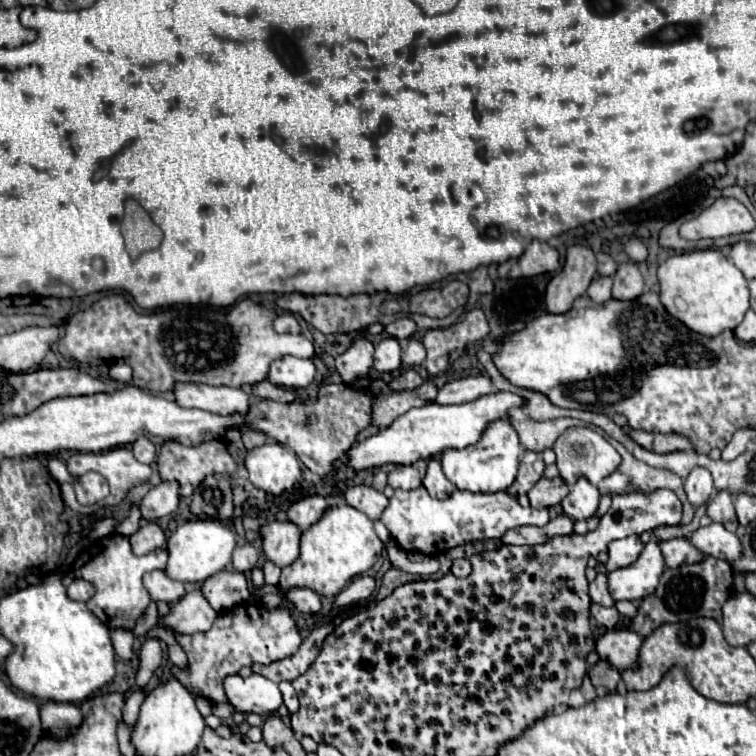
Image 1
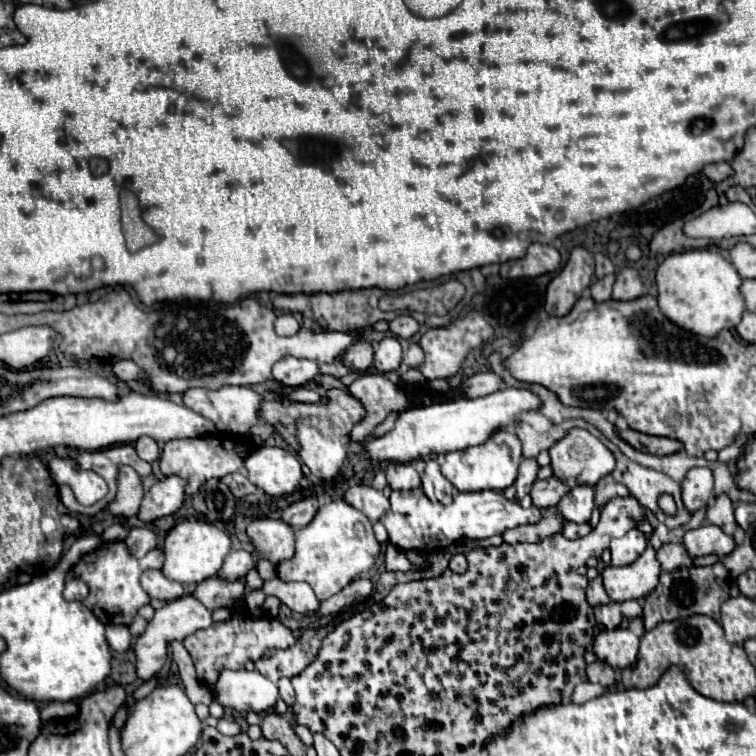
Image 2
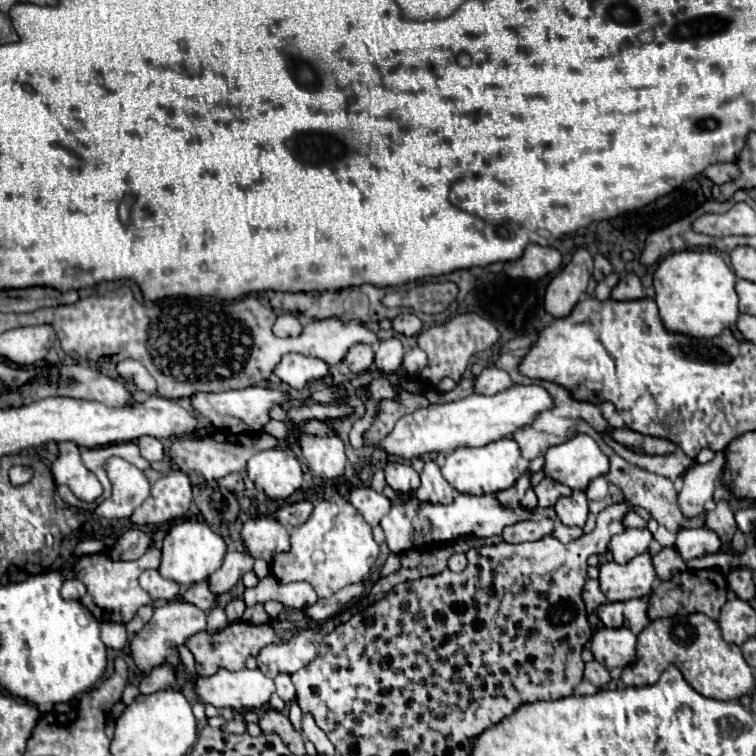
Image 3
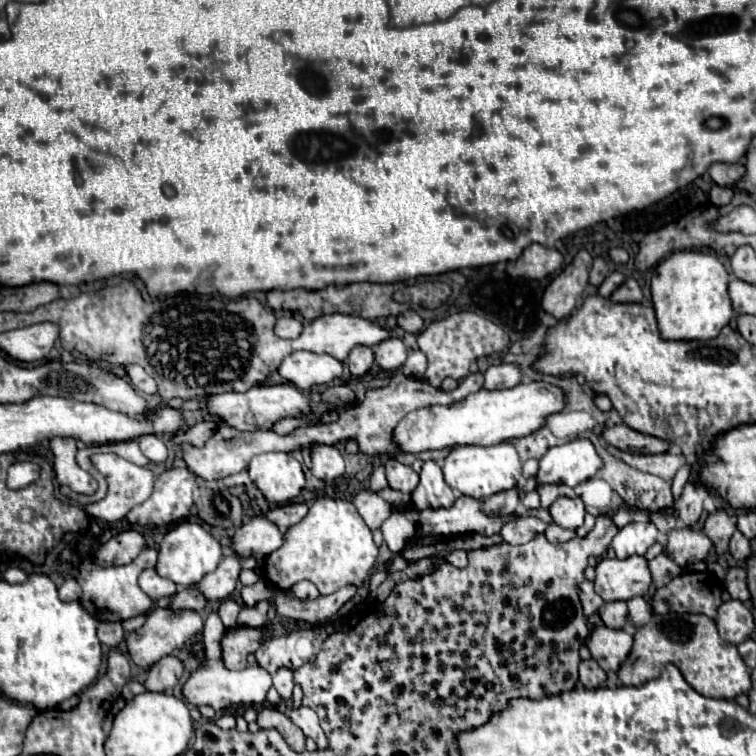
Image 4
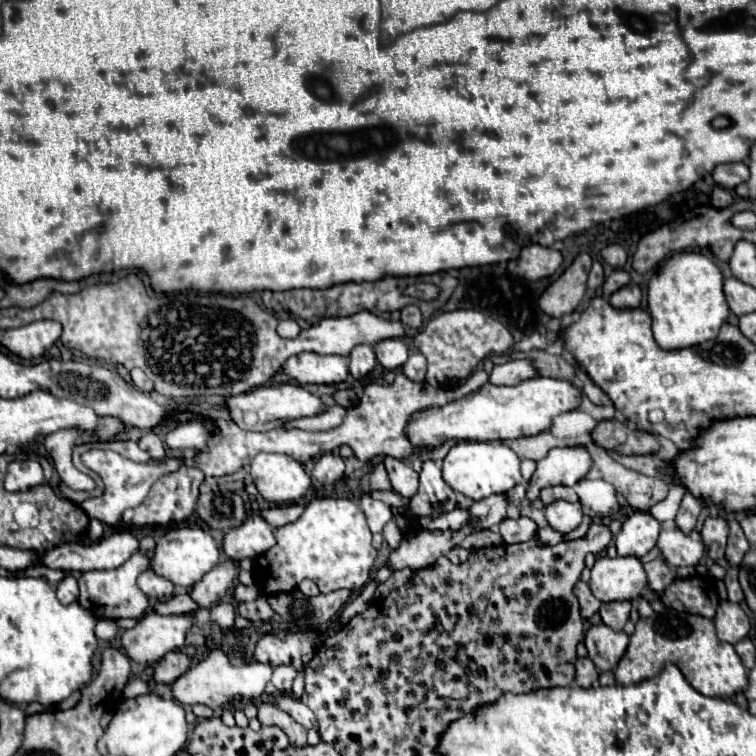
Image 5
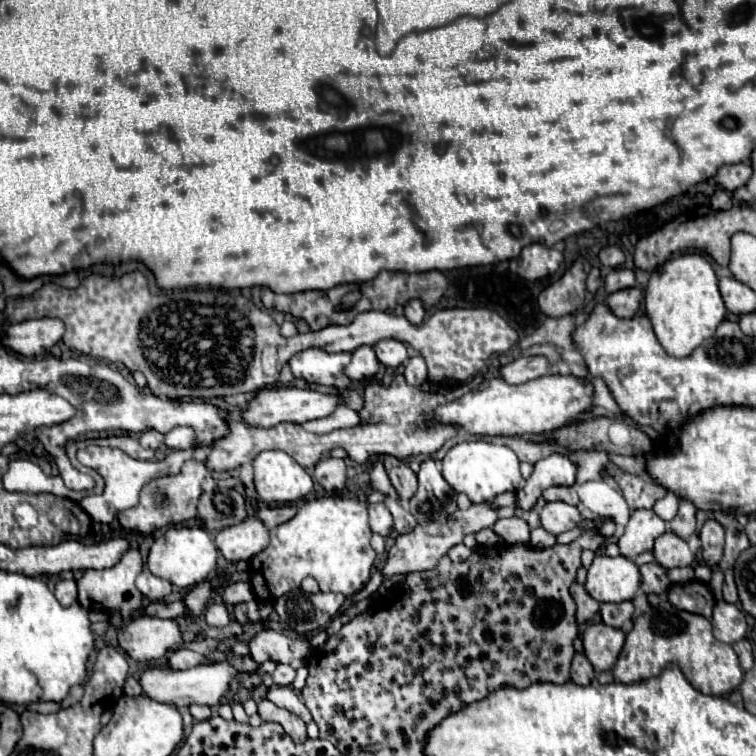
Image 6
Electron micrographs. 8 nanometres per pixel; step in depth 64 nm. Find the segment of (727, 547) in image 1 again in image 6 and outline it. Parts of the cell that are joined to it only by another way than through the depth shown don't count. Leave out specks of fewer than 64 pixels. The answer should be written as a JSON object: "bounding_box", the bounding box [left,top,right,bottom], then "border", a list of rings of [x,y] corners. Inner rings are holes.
{"bounding_box":[654,532,696,570],"border":[[[664,532],[654,544],[654,556],[660,566],[666,570],[676,566],[690,566],[696,558],[696,552],[688,546],[688,542],[674,532]]]}

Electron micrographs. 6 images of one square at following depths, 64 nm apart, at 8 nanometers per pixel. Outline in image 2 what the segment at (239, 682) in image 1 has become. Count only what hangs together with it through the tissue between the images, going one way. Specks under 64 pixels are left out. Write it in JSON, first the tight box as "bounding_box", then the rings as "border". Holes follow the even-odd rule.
{"bounding_box":[214,670,280,712],"border":[[[224,670],[216,684],[214,700],[238,712],[268,712],[274,710],[280,698],[278,686],[260,672]]]}

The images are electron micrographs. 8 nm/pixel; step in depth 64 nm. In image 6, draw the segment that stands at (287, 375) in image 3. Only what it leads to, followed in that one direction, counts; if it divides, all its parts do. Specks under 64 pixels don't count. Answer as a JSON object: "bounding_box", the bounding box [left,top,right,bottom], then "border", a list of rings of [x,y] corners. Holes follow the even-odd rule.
{"bounding_box":[288,348,350,390],"border":[[[310,348],[292,356],[288,360],[288,366],[294,378],[306,380],[308,384],[336,386],[342,390],[350,384],[348,376],[344,374],[348,362],[350,362],[350,354],[326,354],[324,350]]]}

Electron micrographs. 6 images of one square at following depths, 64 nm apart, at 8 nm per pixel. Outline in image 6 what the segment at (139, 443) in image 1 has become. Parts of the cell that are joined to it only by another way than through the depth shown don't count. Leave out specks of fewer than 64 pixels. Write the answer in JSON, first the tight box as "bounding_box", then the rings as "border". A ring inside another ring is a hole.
{"bounding_box":[140,430,164,450],"border":[[[146,430],[140,436],[140,444],[144,448],[150,448],[150,450],[158,450],[162,446],[162,440],[164,440],[164,434],[160,434],[156,430]]]}

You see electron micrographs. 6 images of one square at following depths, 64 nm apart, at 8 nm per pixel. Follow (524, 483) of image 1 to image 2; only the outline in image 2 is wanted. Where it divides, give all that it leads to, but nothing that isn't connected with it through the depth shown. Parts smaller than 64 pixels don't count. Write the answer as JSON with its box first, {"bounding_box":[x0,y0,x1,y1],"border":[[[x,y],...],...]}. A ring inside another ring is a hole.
{"bounding_box":[504,458,538,500],"border":[[[522,458],[522,464],[520,464],[520,470],[518,470],[518,478],[516,482],[504,490],[504,494],[510,498],[510,500],[520,500],[522,496],[526,496],[538,476],[538,462],[534,458]]]}

